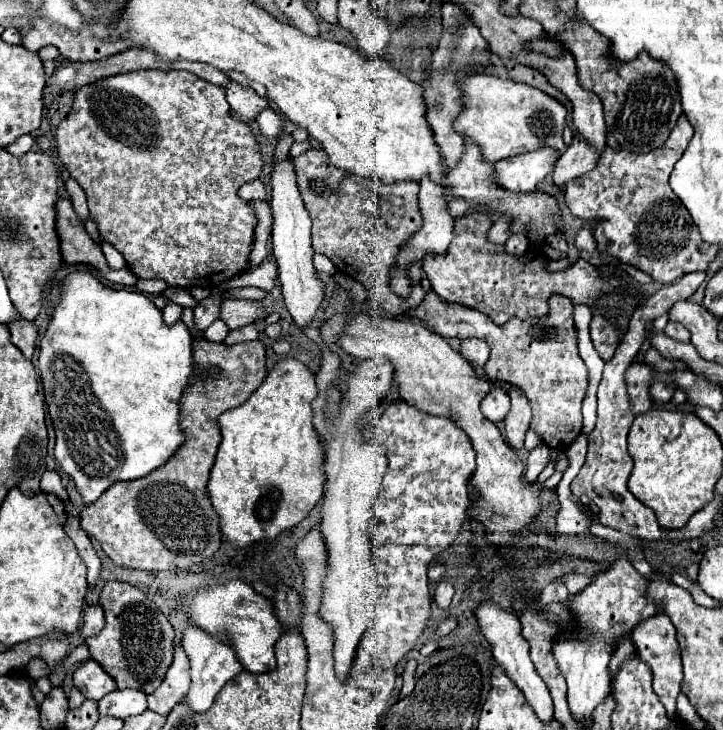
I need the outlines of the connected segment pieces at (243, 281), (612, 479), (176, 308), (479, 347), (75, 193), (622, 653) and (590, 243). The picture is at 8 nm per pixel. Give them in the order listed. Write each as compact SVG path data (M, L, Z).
M265 260L257 270L253 272L243 272L241 276L235 276L223 284L219 284L219 290L229 290L229 288L243 288L243 286L257 286L263 290L271 290L277 280L277 264L275 260Z
M691 272L689 276L683 276L681 280L669 284L669 286L663 286L661 290L657 290L655 294L645 298L635 308L631 320L629 320L629 332L625 334L625 338L619 344L619 348L613 354L613 358L605 362L603 378L601 378L599 390L597 390L597 400L599 400L597 426L589 434L589 450L587 450L585 464L583 464L581 472L575 476L575 480L571 482L571 492L577 498L585 494L597 504L599 518L601 518L603 526L617 528L617 530L627 532L631 536L637 536L641 540L659 540L663 530L657 524L657 518L651 512L651 508L647 508L635 496L631 496L631 492L627 488L627 480L629 480L631 468L633 468L633 460L631 460L631 456L627 452L627 432L629 432L631 422L633 422L635 416L631 414L631 408L629 408L629 396L627 396L623 374L629 368L631 360L635 358L637 350L641 348L641 344L643 344L643 340L647 336L649 324L653 324L655 318L663 316L667 312L667 308L671 304L675 304L675 300L689 298L697 290L697 286L703 282L703 278L705 278L705 272Z
M169 302L167 306L165 306L165 310L163 310L163 320L165 320L165 324L175 324L179 318L181 318L181 306L179 304L173 304L173 302Z
M471 340L471 346L461 346L461 356L465 356L473 366L483 366L489 358L489 346L483 340Z
M67 180L65 182L65 188L67 188L67 194L71 196L71 202L73 202L73 210L77 212L79 220L85 224L87 218L89 218L89 212L87 212L87 196L85 192L79 188L79 184L75 180Z
M629 638L621 640L621 642L619 642L619 646L617 646L617 652L615 652L613 660L611 660L611 666L609 666L609 668L611 668L611 674L615 674L615 672L617 672L617 668L621 666L621 662L623 662L625 658L629 658L633 652L635 652L633 642L631 642Z
M583 228L583 230L577 232L577 236L575 236L575 246L577 246L579 250L585 250L585 252L593 254L593 256L603 256L601 252L597 252L597 246L595 246L595 240L593 240L593 234L591 234L587 228Z

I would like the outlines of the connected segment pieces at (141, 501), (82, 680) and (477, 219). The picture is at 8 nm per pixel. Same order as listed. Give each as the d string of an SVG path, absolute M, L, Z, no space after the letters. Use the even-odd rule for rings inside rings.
M195 338L193 360L195 372L179 400L179 424L185 436L181 448L149 476L113 484L81 512L85 534L97 540L103 552L121 568L149 572L189 568L211 558L221 546L217 512L213 512L207 492L209 472L221 442L217 416L243 404L263 382L267 374L265 346L261 340L227 346Z
M93 658L79 664L79 668L73 672L73 684L89 700L101 700L105 694L117 688L115 680Z
M471 212L455 218L455 238L449 244L449 252L445 252L445 256L425 256L423 272L443 300L465 304L493 318L531 318L547 314L547 298L555 292L571 298L573 304L591 306L621 286L619 278L603 278L597 268L583 258L577 260L569 270L549 272L543 268L549 256L537 252L535 248L525 252L525 256L505 254L503 246L493 246L487 242L489 226L491 218L487 212Z

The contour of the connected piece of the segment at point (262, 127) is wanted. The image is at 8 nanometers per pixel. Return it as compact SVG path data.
M271 108L263 110L263 112L257 116L257 124L259 124L259 132L261 132L261 136L263 136L265 140L279 138L279 136L283 134L283 128L285 128L281 116L279 116L275 110L271 110Z

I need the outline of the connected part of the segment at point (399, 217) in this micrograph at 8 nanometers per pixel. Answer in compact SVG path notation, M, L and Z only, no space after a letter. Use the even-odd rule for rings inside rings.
M315 148L291 158L291 164L297 174L305 210L313 220L313 252L325 254L335 262L338 271L361 282L367 288L368 300L391 316L401 316L403 310L417 306L425 296L421 284L413 284L413 292L401 300L393 290L389 290L389 268L393 268L397 248L401 248L401 244L417 230L417 224L421 224L421 212L417 212L419 186L411 182L383 184L373 178L349 174L333 166L325 152Z

